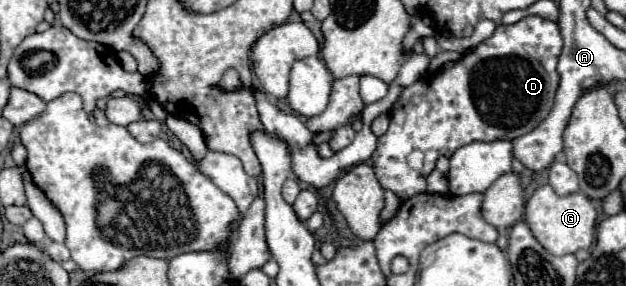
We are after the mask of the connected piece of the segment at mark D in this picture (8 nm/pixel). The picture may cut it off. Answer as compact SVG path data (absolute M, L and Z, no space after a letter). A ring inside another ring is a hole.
M526 16L512 26L498 26L488 40L466 52L444 72L422 76L404 88L390 108L388 132L378 138L372 154L380 186L394 192L400 200L408 200L426 192L426 176L440 156L450 158L460 146L476 140L514 140L532 132L554 104L560 52L562 36L558 24L540 16ZM414 150L426 154L420 172L406 164L406 156Z

